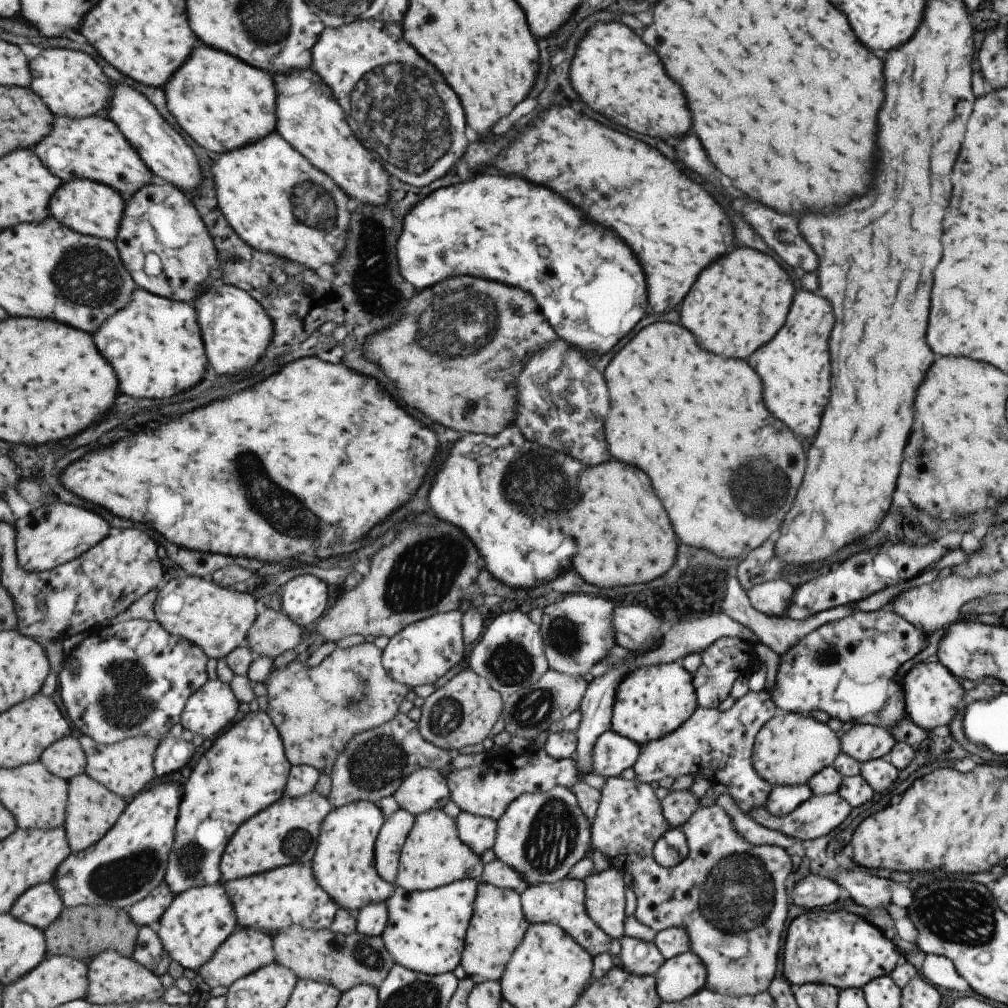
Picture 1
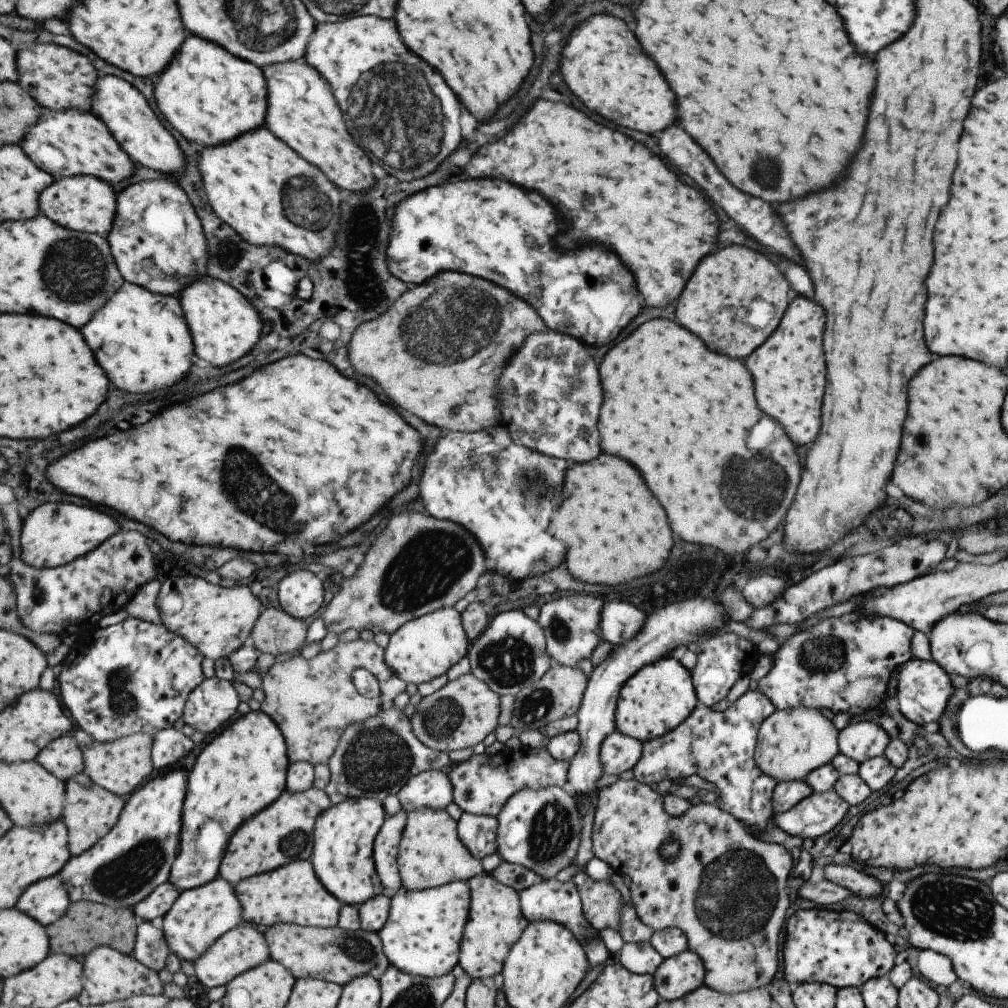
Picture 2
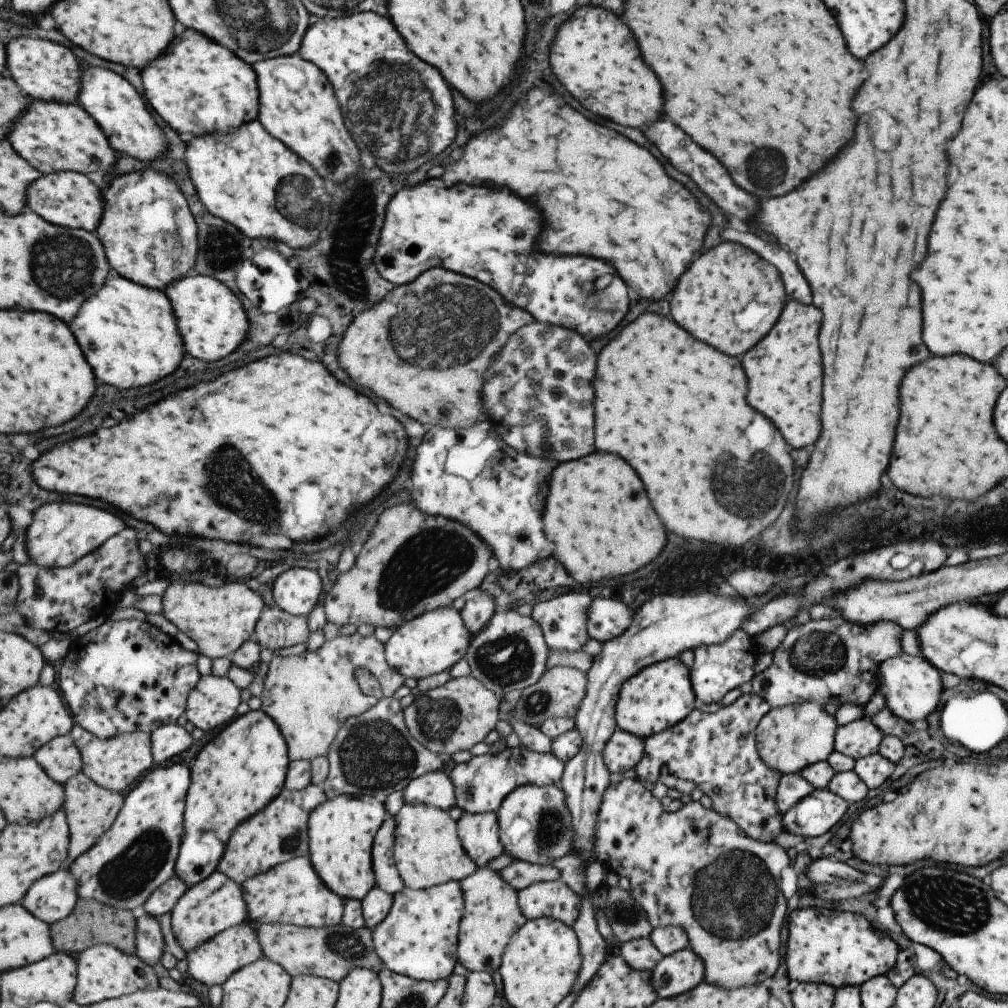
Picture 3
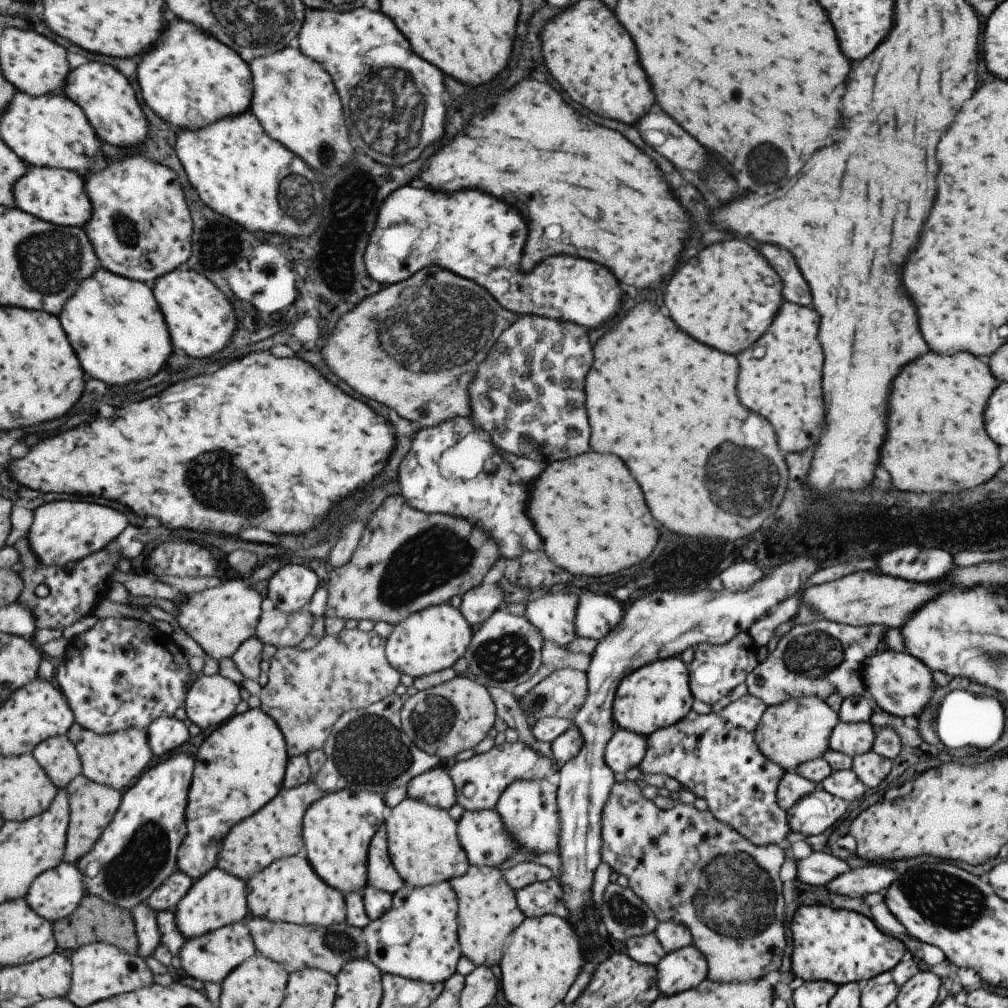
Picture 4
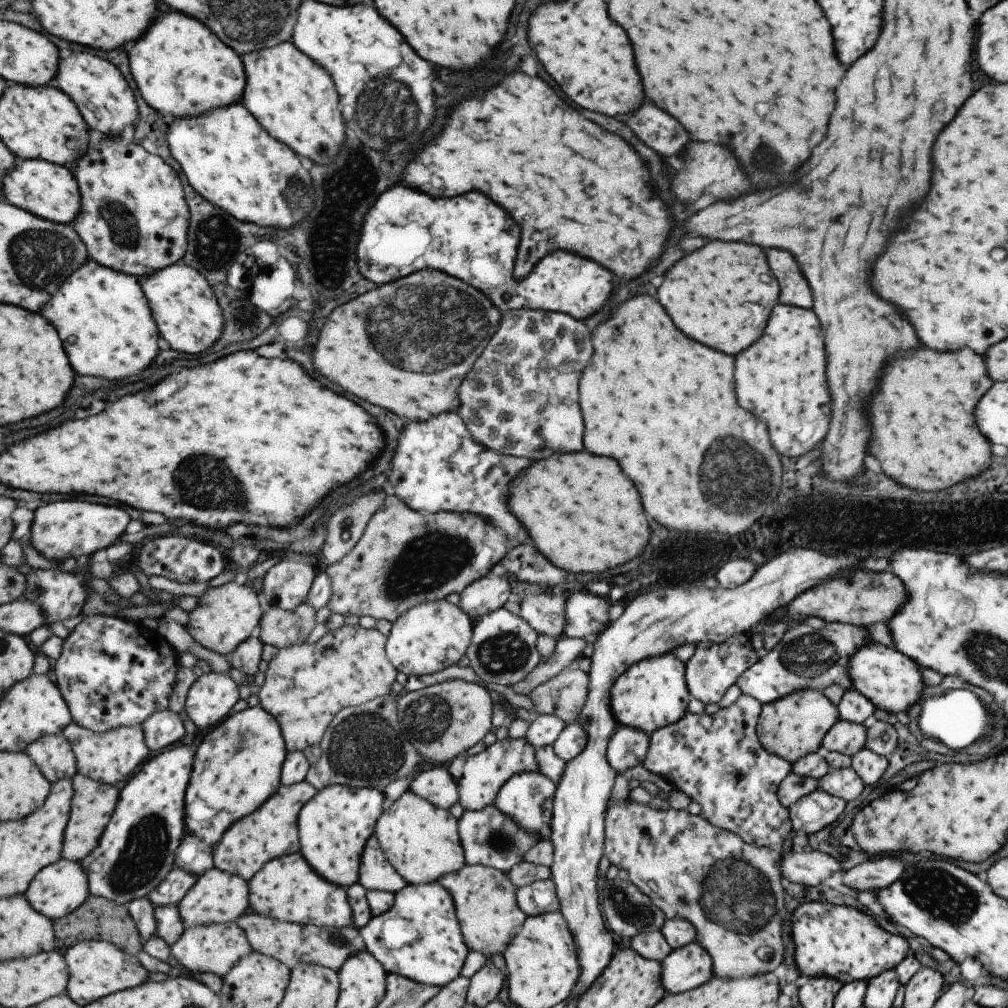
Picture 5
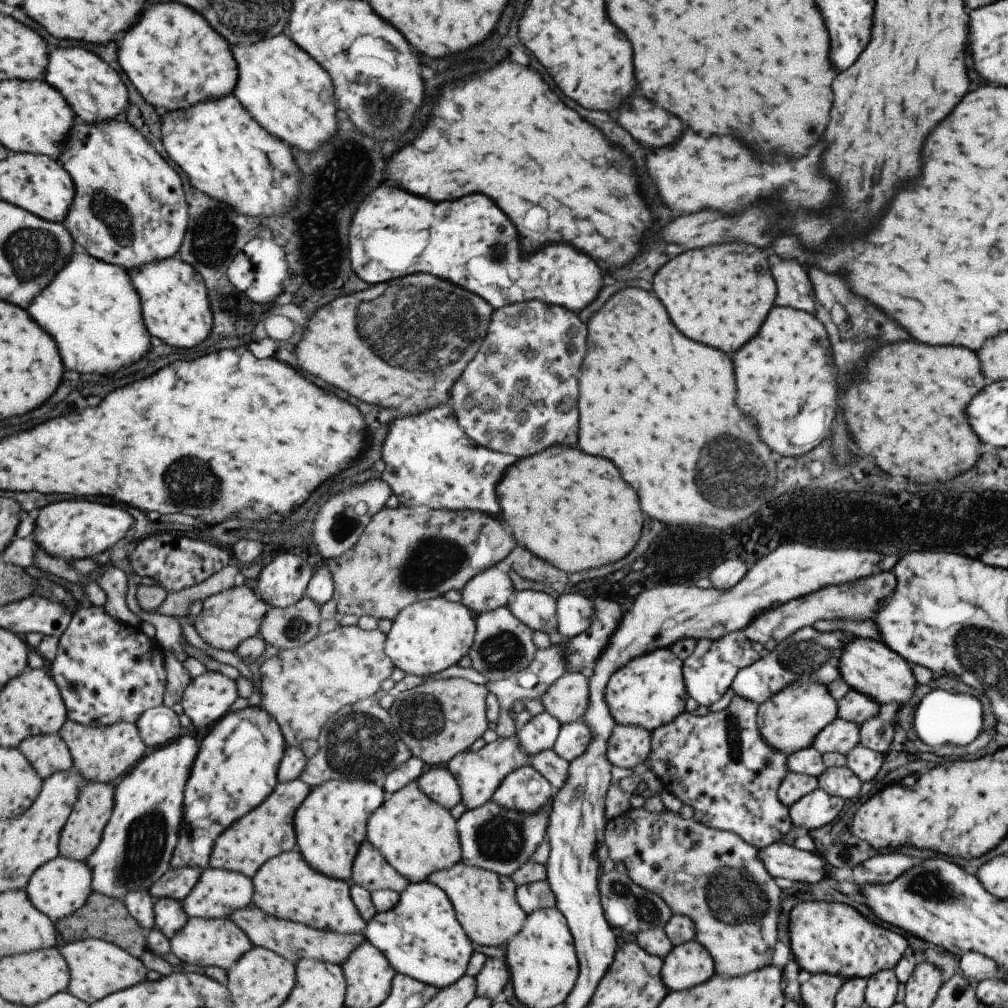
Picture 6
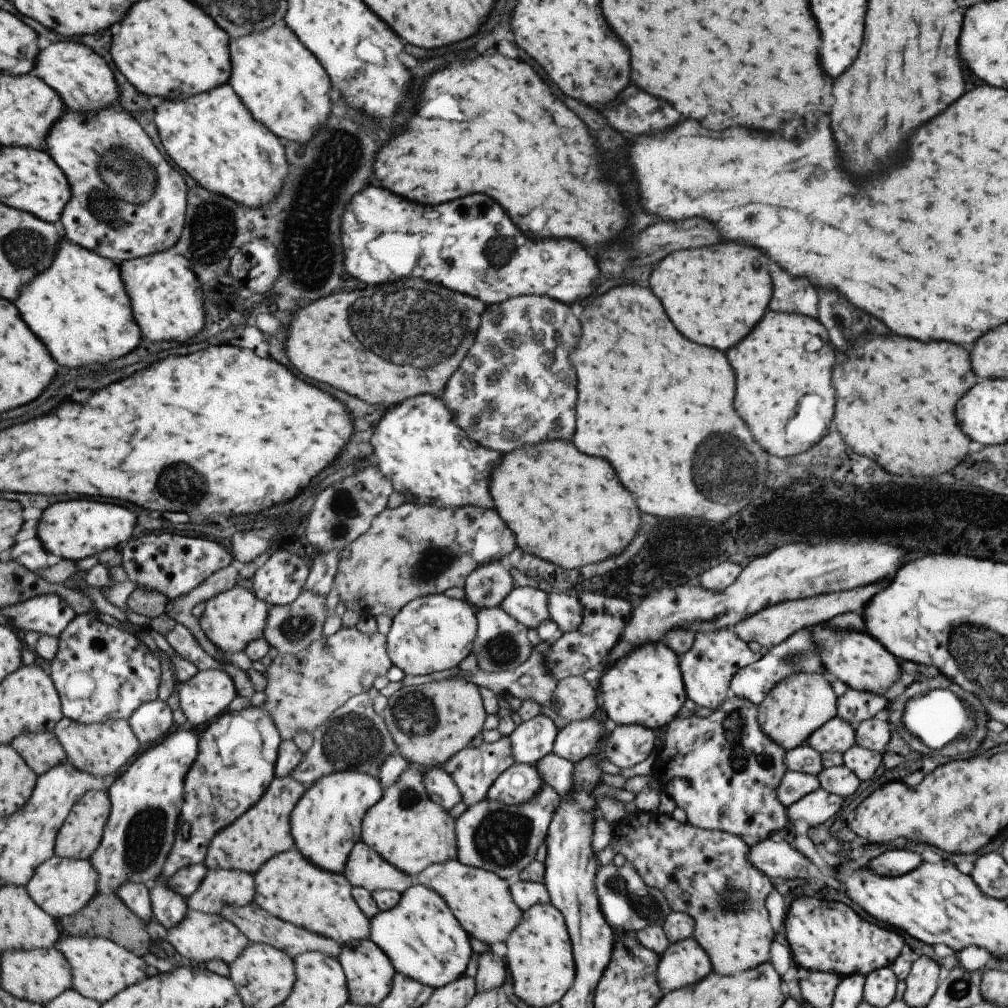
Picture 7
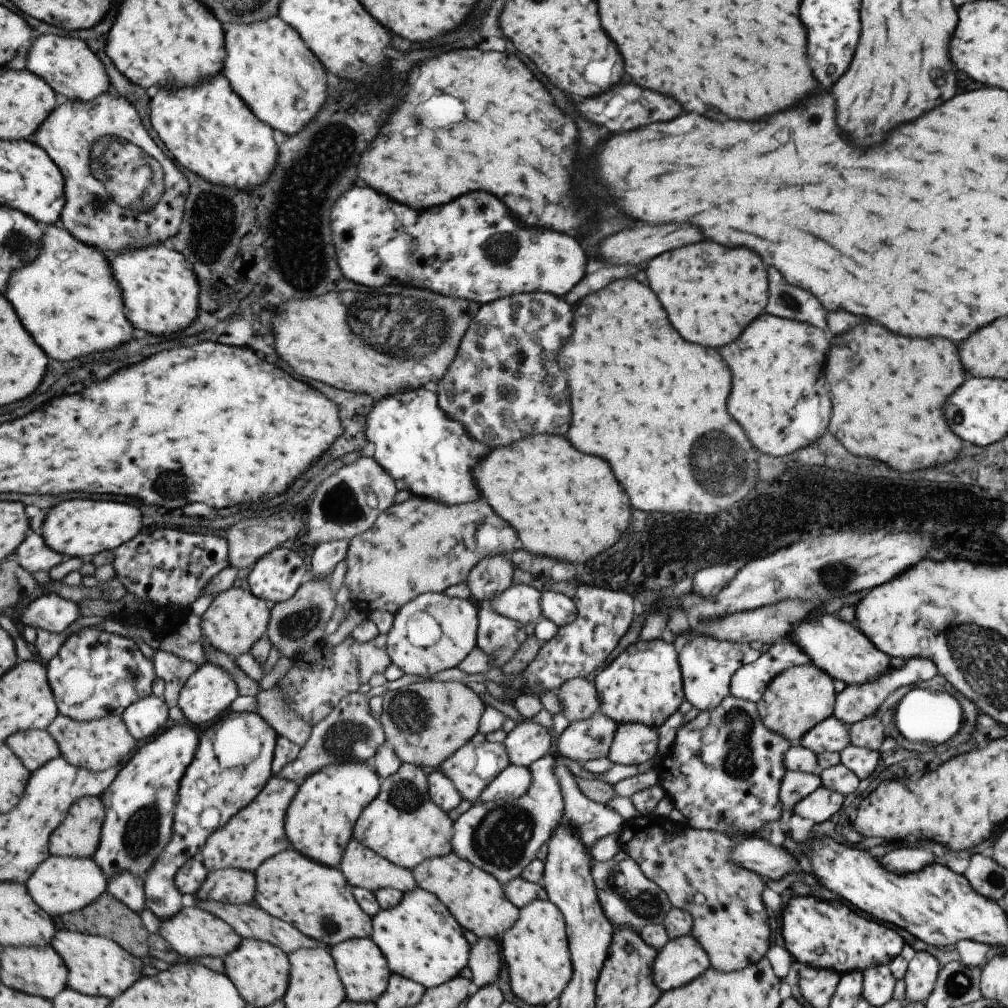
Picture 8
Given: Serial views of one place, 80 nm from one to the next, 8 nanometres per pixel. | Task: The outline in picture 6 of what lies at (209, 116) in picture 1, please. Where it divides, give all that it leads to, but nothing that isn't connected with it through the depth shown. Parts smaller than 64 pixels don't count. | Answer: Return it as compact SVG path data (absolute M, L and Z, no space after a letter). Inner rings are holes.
M163 2L149 8L141 22L121 36L119 56L124 71L149 104L168 111L233 95L240 69L229 42L193 10Z

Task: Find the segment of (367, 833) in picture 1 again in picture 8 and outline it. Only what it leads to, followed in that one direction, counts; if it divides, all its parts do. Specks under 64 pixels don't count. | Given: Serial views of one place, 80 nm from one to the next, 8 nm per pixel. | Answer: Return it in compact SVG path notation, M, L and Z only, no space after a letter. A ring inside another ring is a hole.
M334 764L308 776L288 810L286 831L293 846L311 860L340 868L357 821L379 795L383 779L370 764Z

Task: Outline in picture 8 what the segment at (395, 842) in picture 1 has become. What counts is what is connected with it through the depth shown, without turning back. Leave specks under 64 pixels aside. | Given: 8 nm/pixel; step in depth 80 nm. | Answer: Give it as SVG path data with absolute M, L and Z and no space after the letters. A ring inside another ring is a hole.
M355 838L348 844L340 869L354 887L363 887L374 893L389 887L408 893L419 886L411 869L393 864L393 861L382 857L380 853L366 847L365 844Z

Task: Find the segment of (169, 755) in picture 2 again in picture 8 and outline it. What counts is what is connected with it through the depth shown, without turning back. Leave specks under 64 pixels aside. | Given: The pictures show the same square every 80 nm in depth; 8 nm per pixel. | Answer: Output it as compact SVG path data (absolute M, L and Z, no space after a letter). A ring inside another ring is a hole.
M154 695L132 704L123 717L132 735L141 743L155 738L172 723L167 702Z

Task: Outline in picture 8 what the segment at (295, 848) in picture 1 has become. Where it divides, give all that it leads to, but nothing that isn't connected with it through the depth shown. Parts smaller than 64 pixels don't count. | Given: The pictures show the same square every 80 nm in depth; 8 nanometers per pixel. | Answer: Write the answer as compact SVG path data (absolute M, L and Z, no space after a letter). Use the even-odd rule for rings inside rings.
M274 775L261 794L238 812L229 824L216 830L210 837L201 852L204 856L205 866L212 873L221 869L243 869L252 873L272 859L280 852L289 849L291 842L286 831L286 820L293 798L300 790L300 784Z

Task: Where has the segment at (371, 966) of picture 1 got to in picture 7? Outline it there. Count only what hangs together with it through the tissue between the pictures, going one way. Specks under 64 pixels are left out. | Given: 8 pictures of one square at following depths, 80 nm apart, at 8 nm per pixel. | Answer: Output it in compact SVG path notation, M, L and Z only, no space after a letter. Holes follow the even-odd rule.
M255 904L247 905L244 907L223 906L222 911L219 913L227 920L233 921L245 936L253 943L263 943L264 945L271 945L272 947L281 949L283 952L289 953L295 960L299 955L305 953L318 952L326 954L333 958L339 958L342 949L347 943L335 940L333 937L326 937L321 933L311 932L308 928L303 928L295 923L283 920L281 917L273 916L260 906Z

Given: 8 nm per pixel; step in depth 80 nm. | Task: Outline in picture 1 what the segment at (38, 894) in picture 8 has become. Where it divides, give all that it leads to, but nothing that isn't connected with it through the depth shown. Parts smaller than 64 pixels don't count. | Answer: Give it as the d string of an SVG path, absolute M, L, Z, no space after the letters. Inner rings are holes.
M43 883L30 888L13 905L12 915L45 930L61 916L66 904L56 885Z

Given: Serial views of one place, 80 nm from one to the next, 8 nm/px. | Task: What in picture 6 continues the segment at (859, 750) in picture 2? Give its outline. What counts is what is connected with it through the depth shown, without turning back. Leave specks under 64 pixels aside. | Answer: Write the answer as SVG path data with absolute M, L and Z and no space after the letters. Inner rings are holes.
M835 717L813 739L812 747L820 753L838 752L846 755L859 740L859 726Z

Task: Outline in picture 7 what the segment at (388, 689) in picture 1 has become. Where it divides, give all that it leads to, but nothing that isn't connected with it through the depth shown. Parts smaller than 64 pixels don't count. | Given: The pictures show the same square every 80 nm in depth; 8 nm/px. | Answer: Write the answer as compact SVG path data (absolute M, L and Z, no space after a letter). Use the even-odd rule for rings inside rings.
M342 627L332 635L323 635L319 640L311 642L309 648L296 655L278 653L275 658L266 662L264 708L276 721L284 740L293 740L300 733L313 734L328 722L333 712L347 704L348 700L375 687L377 678L385 676L393 665L388 653L388 636L385 633L377 630L372 635L367 635L359 632L359 628Z

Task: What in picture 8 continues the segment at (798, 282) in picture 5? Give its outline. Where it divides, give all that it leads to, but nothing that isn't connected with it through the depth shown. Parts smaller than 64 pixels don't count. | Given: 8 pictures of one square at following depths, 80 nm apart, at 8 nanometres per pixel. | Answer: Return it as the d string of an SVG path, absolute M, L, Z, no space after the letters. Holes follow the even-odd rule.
M767 266L767 280L769 280L769 300L765 312L775 314L776 317L805 320L819 330L825 330L823 318L825 314L813 294L787 284L773 266Z

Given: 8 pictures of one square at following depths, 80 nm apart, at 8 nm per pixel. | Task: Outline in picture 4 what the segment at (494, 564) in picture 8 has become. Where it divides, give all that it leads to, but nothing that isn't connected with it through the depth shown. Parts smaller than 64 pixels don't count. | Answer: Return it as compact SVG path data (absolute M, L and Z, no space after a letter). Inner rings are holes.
M495 583L479 585L463 597L460 609L474 628L491 618L502 601L502 593Z

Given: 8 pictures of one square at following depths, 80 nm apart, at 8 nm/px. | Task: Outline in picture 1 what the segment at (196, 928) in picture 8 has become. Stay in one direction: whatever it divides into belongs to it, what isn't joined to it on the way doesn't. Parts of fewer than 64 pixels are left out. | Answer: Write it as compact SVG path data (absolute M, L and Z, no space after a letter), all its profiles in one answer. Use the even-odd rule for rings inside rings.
M239 927L216 952L216 955L203 967L200 968L204 982L210 987L226 986L230 987L239 979L244 979L247 975L257 972L260 968L269 966L277 962L277 953L274 946L273 934L260 929Z

